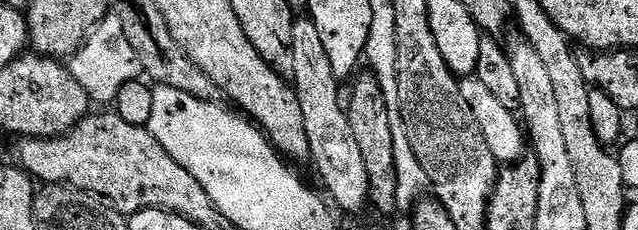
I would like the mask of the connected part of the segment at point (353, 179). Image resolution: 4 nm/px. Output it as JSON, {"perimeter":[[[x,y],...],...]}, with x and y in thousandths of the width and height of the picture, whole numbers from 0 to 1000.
{"perimeter":[[[467,74],[461,91],[458,213],[462,287],[456,339],[475,483],[486,691],[494,696],[497,739],[527,887],[547,917],[547,930],[563,930],[560,922],[575,904],[578,887],[580,800],[575,791],[575,739],[571,735],[564,639],[558,626],[541,478],[530,448],[533,352],[522,322],[503,148],[486,74]]]}

